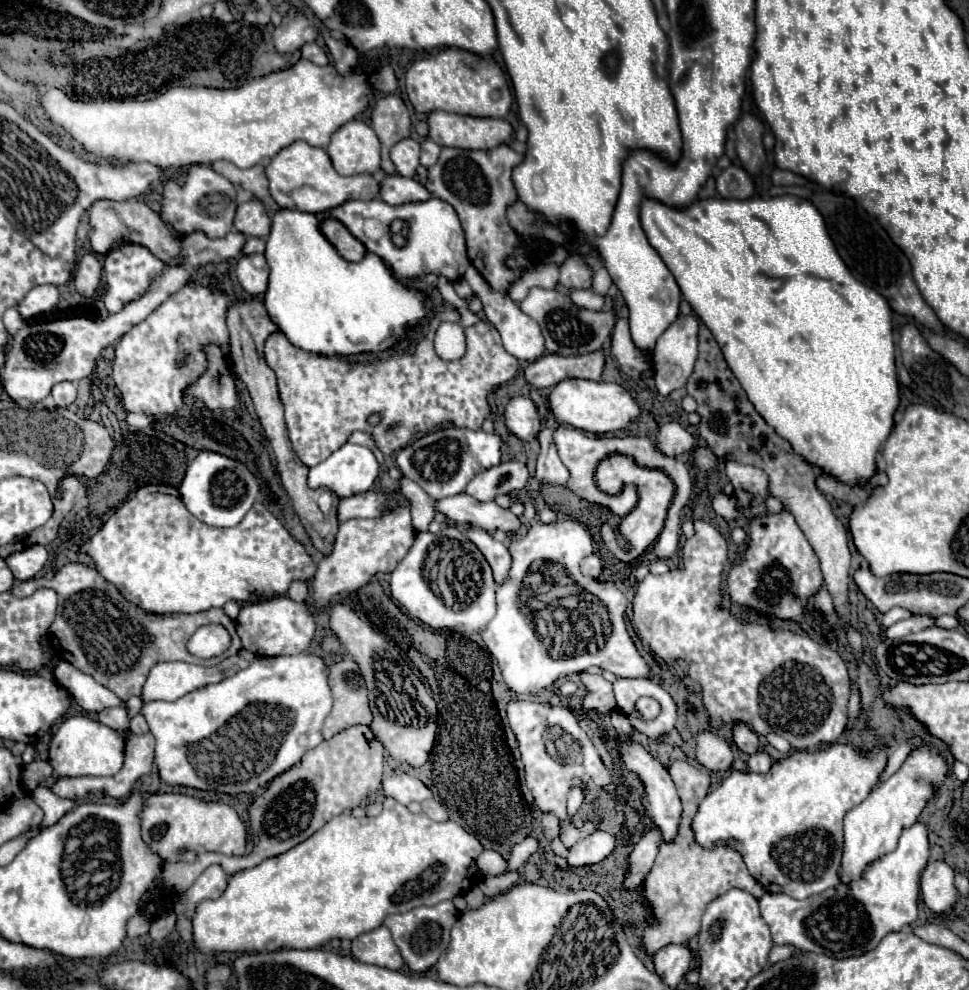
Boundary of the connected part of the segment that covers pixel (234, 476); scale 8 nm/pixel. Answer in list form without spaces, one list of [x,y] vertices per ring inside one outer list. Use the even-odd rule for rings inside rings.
[[[200,452],[188,466],[186,476],[180,484],[180,494],[188,512],[194,514],[204,524],[216,528],[238,526],[246,512],[252,508],[258,492],[260,492],[258,478],[242,462],[220,456],[216,452]]]

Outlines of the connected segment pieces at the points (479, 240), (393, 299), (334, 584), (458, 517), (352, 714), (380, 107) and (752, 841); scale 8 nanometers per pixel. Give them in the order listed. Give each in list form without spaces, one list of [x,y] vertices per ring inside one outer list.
[[[506,144],[496,146],[488,152],[442,148],[438,162],[428,168],[428,192],[454,206],[466,234],[468,256],[474,268],[482,274],[488,286],[498,292],[506,292],[508,286],[522,274],[520,270],[510,270],[504,264],[504,258],[520,244],[518,234],[506,222],[506,208],[516,202],[516,190],[512,186],[510,174],[512,168],[522,162],[522,158],[522,154],[514,152]]]
[[[278,210],[272,218],[272,230],[266,242],[266,262],[270,266],[270,282],[263,303],[270,318],[294,346],[314,354],[354,356],[362,352],[384,352],[406,334],[406,328],[418,326],[430,314],[426,306],[430,294],[398,282],[384,260],[374,252],[368,252],[360,262],[346,262],[326,240],[314,214]]]
[[[410,508],[384,514],[374,520],[346,520],[340,524],[332,552],[318,562],[318,572],[312,580],[312,608],[322,612],[326,604],[338,598],[342,592],[352,594],[362,588],[372,576],[392,572],[394,566],[406,556],[410,542],[414,540],[414,528],[410,522]]]
[[[456,494],[436,500],[434,508],[436,512],[442,512],[450,522],[458,526],[470,524],[484,528],[488,532],[504,530],[510,534],[518,532],[522,526],[520,520],[510,510],[502,510],[496,502],[478,502],[468,494]]]
[[[350,656],[328,664],[328,684],[334,696],[334,708],[324,722],[326,740],[330,740],[346,726],[370,724],[372,714],[368,708],[366,684],[358,664]]]
[[[388,94],[376,100],[372,110],[372,128],[382,142],[382,170],[394,174],[394,164],[388,158],[390,148],[410,136],[410,114],[398,94]]]
[[[836,742],[818,752],[790,752],[790,756],[772,764],[768,774],[732,772],[720,788],[702,800],[692,820],[694,838],[704,848],[716,848],[718,844],[734,848],[742,854],[752,878],[756,878],[768,892],[782,892],[796,900],[822,894],[838,884],[836,870],[842,856],[842,818],[870,794],[884,770],[884,764],[884,748],[878,748],[872,756],[862,756],[852,746]]]

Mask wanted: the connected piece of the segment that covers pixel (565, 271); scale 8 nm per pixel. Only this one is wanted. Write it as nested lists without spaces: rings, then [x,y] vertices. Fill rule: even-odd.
[[[572,256],[560,266],[560,284],[568,290],[576,288],[590,288],[592,284],[592,268],[588,268],[582,258]]]

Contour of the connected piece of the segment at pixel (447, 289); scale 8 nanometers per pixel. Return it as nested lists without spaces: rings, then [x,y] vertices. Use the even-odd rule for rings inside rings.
[[[438,276],[437,289],[439,293],[441,293],[444,301],[452,304],[458,310],[458,312],[460,312],[460,315],[462,317],[462,314],[464,314],[464,310],[468,310],[468,307],[466,301],[458,297],[458,295],[456,294],[453,283],[448,281],[443,276]]]

